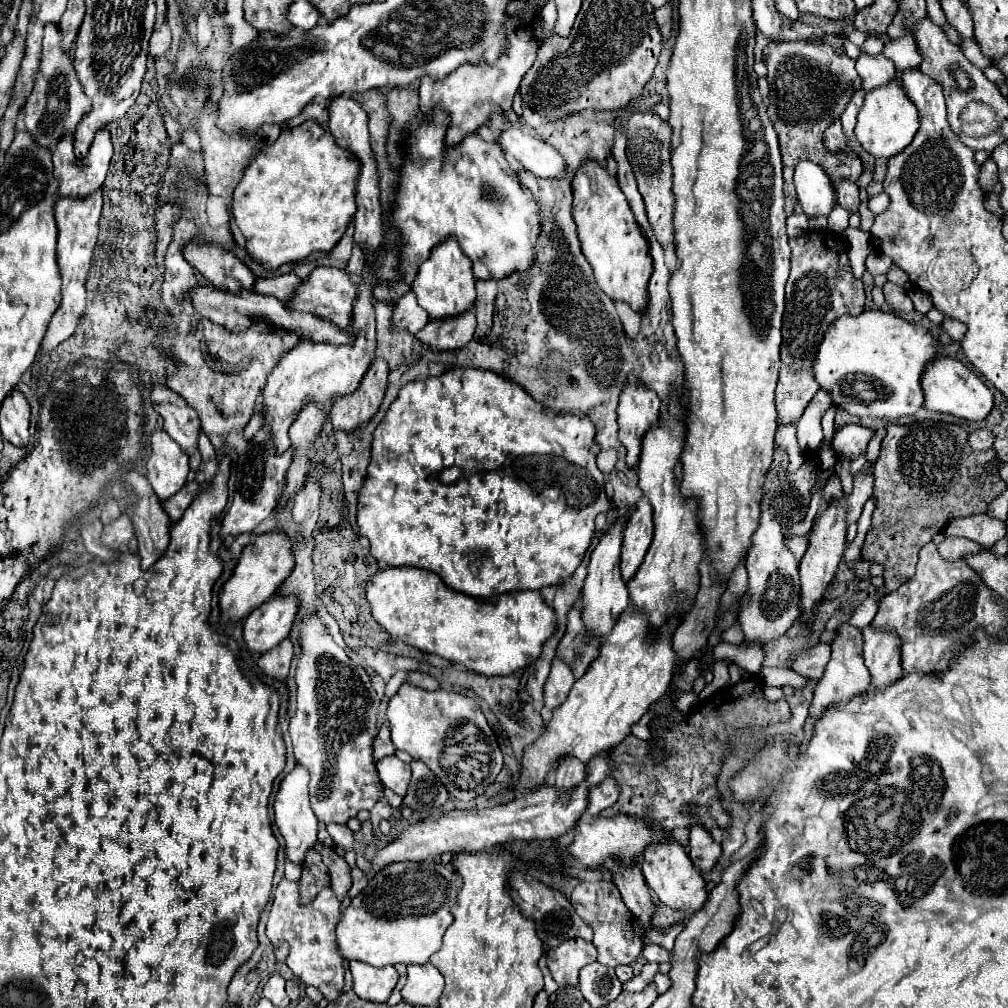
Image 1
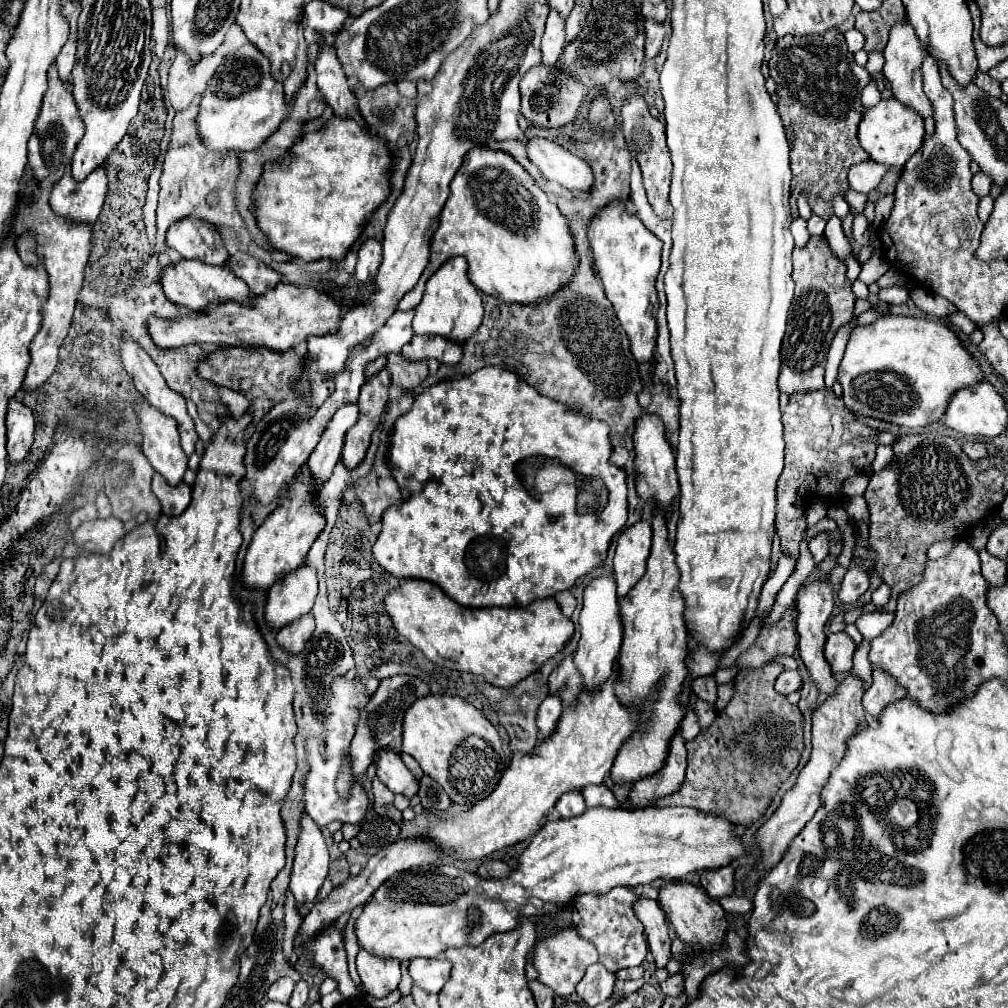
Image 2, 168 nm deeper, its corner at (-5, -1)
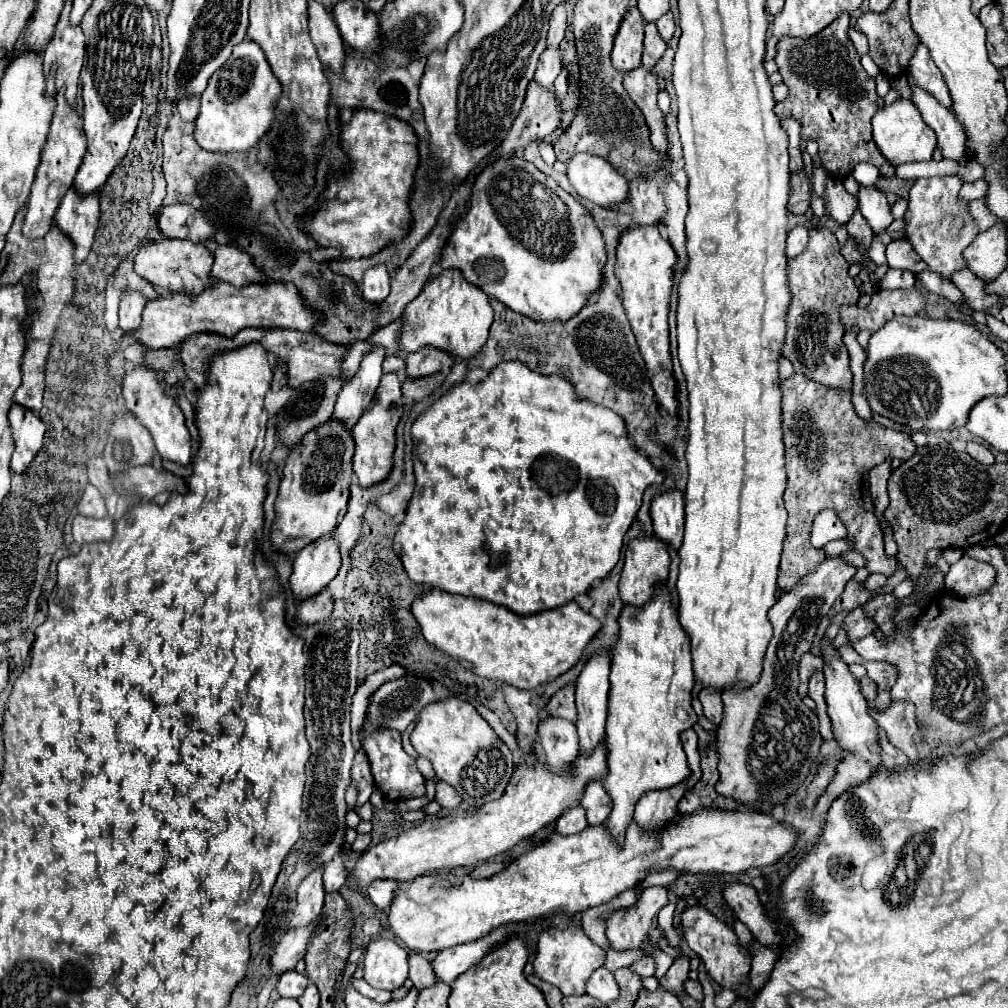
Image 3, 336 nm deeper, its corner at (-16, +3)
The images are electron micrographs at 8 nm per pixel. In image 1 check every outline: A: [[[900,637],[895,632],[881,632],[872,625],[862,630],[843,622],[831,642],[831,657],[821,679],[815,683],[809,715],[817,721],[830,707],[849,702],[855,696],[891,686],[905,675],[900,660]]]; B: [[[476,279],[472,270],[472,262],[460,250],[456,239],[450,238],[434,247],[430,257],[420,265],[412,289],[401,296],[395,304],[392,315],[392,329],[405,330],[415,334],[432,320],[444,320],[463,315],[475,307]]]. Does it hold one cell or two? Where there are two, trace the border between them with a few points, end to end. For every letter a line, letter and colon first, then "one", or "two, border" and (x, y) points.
A: two, border (861, 630), (863, 662), (869, 672), (870, 690)
B: two, border (411, 291), (419, 305), (429, 320)

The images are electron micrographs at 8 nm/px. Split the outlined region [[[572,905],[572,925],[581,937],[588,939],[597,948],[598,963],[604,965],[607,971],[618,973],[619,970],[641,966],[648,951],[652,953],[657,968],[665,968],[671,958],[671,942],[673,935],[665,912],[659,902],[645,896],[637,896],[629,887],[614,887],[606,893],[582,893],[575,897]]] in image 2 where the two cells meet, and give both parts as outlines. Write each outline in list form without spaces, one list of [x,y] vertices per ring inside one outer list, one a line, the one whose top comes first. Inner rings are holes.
[[[614,887],[606,893],[582,893],[575,897],[572,905],[572,925],[581,937],[588,939],[597,948],[598,963],[607,971],[641,966],[648,953],[648,941],[644,925],[634,913],[634,903],[638,896],[629,887]]]
[[[638,896],[633,906],[635,916],[645,928],[648,950],[652,953],[657,968],[665,968],[671,958],[673,935],[665,912],[659,902],[645,896]]]

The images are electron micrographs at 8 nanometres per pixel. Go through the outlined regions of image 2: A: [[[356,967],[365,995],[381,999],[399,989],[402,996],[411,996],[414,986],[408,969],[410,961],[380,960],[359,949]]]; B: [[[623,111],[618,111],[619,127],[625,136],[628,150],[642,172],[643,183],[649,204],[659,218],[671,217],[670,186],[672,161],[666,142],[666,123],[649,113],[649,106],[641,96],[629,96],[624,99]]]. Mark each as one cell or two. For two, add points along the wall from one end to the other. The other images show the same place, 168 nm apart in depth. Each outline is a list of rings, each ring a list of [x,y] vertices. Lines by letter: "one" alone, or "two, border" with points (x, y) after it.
A: two, border (400, 962), (398, 967), (400, 979), (396, 985), (397, 988)
B: one

